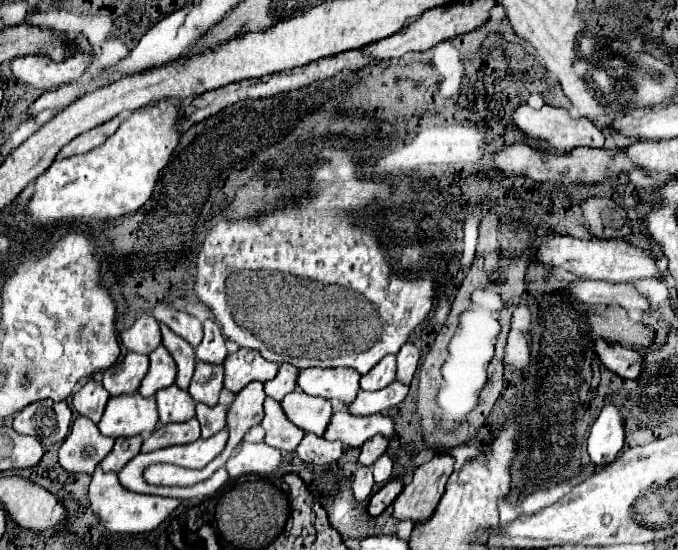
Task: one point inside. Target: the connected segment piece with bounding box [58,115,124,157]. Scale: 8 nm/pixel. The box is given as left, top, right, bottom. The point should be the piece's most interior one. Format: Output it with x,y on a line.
83,143

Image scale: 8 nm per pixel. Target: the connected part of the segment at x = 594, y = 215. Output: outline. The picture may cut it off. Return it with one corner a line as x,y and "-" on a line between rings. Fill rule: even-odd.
588,197
580,203
580,211
594,237
622,239
630,233
626,211
612,199

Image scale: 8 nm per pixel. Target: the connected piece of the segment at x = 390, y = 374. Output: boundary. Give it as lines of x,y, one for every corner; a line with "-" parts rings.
386,355
380,363
360,379
360,387
366,391
376,391
386,387
396,379
396,355

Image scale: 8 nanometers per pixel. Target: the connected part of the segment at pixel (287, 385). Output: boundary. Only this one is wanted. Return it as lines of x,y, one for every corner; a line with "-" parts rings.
282,363
278,369
278,375
272,381
264,383
264,391
268,397
274,397
278,401
282,401
288,393
292,393
296,389
296,375
300,373
298,367
290,365
290,363

